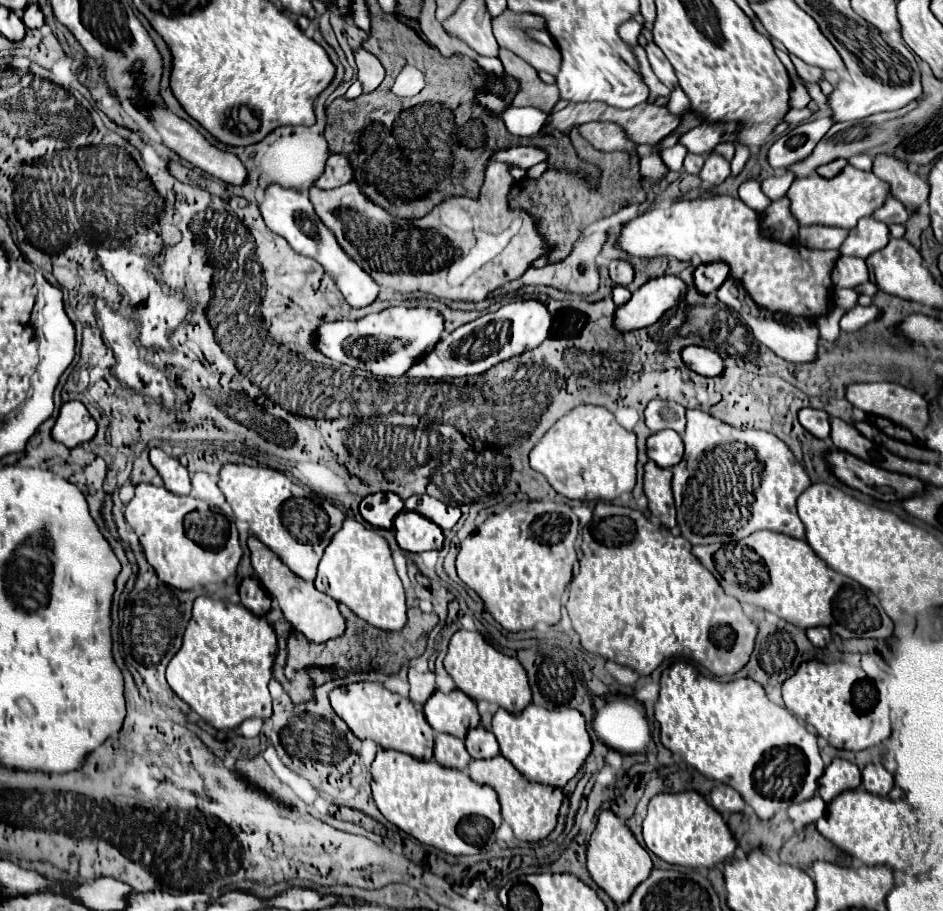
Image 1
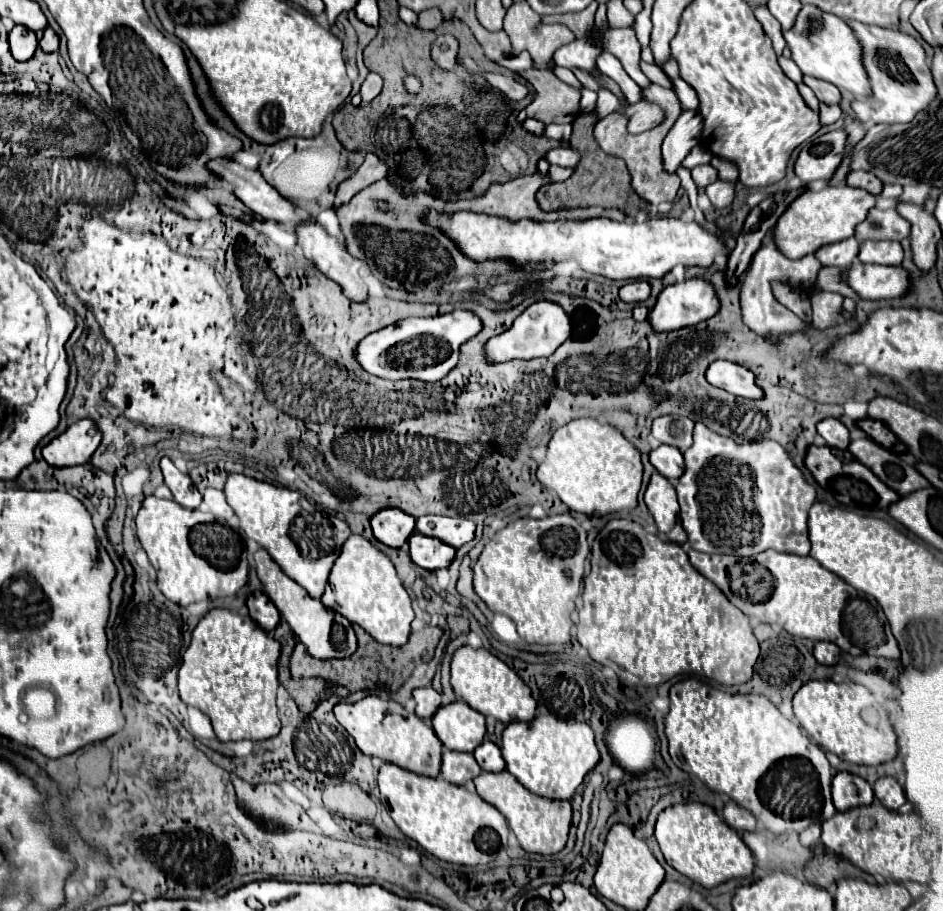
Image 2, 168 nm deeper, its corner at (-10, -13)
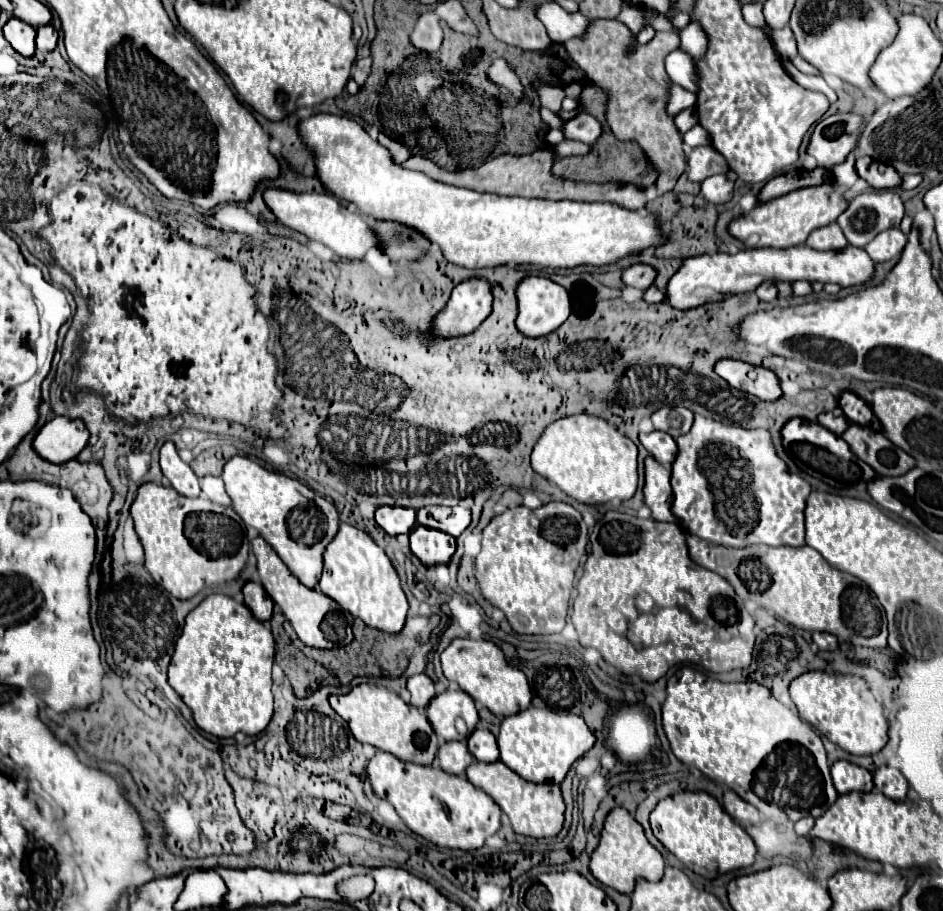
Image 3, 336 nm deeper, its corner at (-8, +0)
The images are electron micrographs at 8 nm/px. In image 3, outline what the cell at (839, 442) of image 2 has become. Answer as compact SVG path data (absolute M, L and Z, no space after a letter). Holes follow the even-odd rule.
M823 412L823 414L819 414L817 420L821 426L825 426L827 430L831 430L837 436L841 436L845 432L845 428L849 426L849 420L841 412Z

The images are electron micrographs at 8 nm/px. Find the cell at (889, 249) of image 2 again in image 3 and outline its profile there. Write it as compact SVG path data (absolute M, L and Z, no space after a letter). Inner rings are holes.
M889 228L881 232L875 240L871 240L865 250L873 262L887 262L899 258L907 244L907 236L899 228Z

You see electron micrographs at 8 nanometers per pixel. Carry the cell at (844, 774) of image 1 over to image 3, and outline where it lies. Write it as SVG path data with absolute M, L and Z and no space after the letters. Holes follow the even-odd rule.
M839 760L831 766L831 776L835 782L835 788L839 794L847 794L847 792L871 792L873 788L873 776L869 770Z

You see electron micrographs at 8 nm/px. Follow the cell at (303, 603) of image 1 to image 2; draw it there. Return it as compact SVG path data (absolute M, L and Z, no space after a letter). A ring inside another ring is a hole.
M259 549L255 553L255 567L257 567L257 575L259 575L261 583L263 583L263 589L265 589L267 597L275 603L279 613L285 617L285 621L291 625L291 629L295 631L299 641L309 649L309 653L313 657L319 657L319 659L349 657L357 649L357 641L355 641L355 633L351 629L351 623L343 615L323 607L323 603L319 599L313 599L303 587L299 587L295 581L291 581L279 569L279 565L275 565L275 561L271 561L271 557L269 557L269 553L265 549ZM335 623L341 625L343 631L345 631L345 647L343 649L337 649L337 645L331 641L331 633L333 633Z

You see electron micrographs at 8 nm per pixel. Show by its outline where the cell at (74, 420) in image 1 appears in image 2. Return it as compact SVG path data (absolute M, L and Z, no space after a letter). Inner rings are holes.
M81 419L69 425L65 433L55 437L43 449L43 457L49 465L55 467L83 465L91 459L99 443L101 443L101 433L97 429L97 423L93 419Z

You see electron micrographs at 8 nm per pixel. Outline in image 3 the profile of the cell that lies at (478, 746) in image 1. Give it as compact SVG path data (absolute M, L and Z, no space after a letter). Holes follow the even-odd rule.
M475 728L473 730L473 734L467 738L467 748L481 762L495 762L495 760L499 760L497 740L485 728Z

